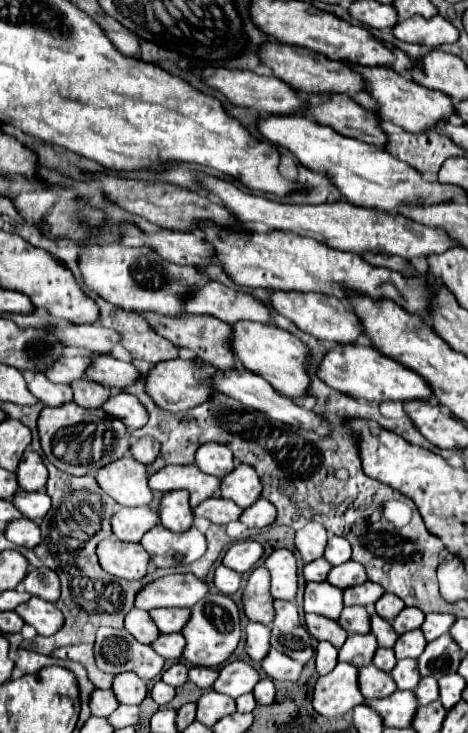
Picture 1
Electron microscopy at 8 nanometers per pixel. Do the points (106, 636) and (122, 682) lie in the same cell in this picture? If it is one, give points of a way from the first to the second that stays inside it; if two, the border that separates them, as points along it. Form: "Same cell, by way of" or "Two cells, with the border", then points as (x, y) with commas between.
Two cells, with the border (112, 676), (115, 676), (117, 673), (132, 671), (133, 673), (136, 673), (141, 679), (143, 679), (143, 681), (149, 683)

